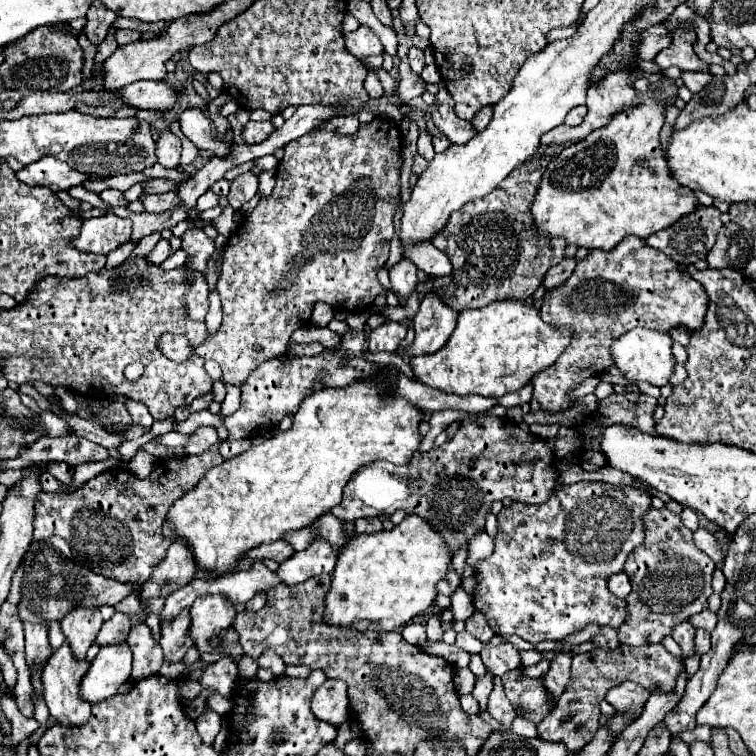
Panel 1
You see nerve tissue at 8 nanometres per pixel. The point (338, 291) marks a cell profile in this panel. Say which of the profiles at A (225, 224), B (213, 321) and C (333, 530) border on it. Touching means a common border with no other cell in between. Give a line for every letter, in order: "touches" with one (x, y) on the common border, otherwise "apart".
A: touches (233, 231)
B: touches (221, 311)
C: apart

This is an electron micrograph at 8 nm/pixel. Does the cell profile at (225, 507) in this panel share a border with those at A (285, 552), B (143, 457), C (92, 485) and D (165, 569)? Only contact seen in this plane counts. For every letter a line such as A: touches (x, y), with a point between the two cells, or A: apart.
A: touches (256, 548)
B: apart
C: touches (182, 497)
D: touches (187, 551)

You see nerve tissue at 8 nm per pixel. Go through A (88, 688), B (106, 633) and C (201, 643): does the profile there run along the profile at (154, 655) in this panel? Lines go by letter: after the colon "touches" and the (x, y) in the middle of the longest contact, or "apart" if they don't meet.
A: touches (132, 660)
B: touches (128, 633)
C: apart

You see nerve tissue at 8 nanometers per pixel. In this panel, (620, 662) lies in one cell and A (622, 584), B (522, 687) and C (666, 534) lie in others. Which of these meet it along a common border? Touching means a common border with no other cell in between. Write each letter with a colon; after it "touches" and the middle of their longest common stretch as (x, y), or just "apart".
A: apart
B: touches (547, 714)
C: touches (639, 645)

